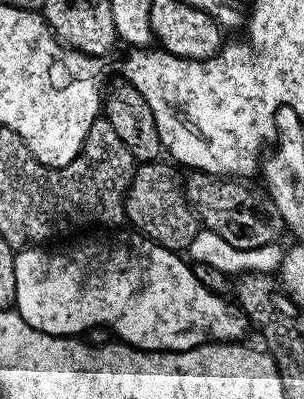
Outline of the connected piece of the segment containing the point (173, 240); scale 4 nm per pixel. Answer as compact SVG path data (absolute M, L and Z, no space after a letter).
M161 159L147 161L134 168L129 192L125 194L125 216L128 224L133 224L132 228L142 237L174 251L185 251L188 250L191 239L195 239L199 222L193 208L189 206L189 199L185 195L185 186L179 173L177 177L178 170L172 164L164 165L163 162L164 160Z

